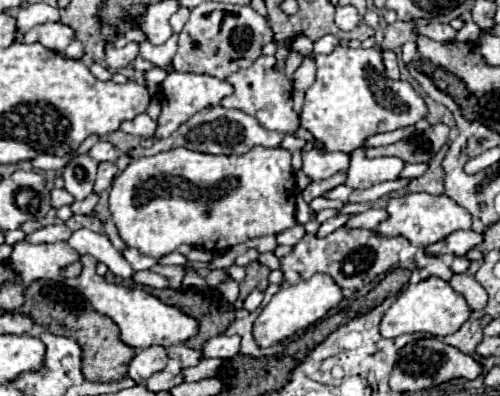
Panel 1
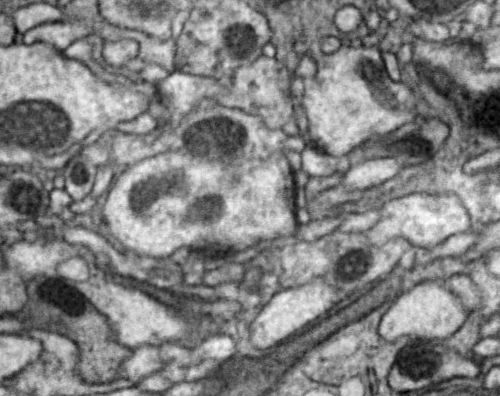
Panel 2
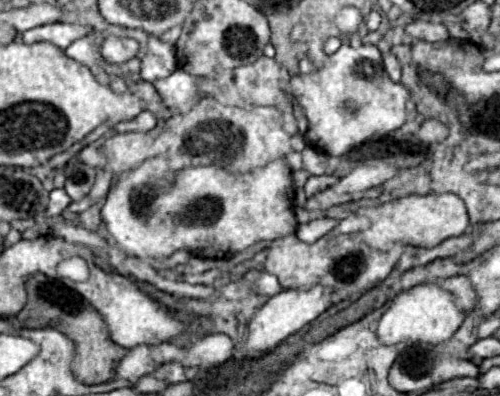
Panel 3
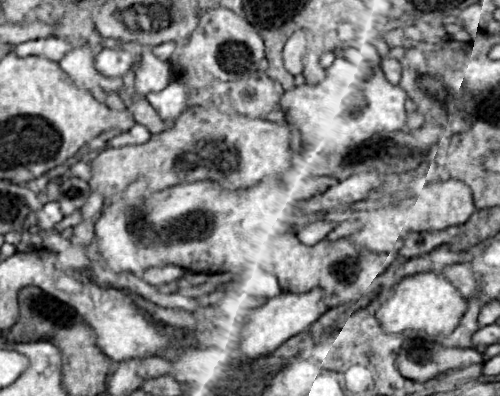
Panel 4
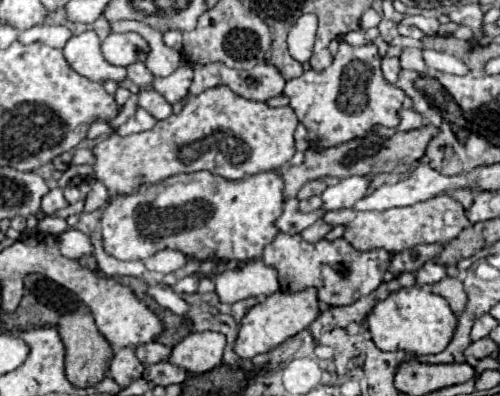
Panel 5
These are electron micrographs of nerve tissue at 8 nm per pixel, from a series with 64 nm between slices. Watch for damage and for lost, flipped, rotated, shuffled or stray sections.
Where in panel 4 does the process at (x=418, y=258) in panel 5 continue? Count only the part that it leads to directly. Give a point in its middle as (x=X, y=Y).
(x=418, y=244)

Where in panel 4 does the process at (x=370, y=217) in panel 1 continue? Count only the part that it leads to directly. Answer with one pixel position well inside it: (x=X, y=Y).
(x=344, y=230)

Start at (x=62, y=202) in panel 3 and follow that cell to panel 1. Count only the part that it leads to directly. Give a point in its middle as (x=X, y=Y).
(x=59, y=198)

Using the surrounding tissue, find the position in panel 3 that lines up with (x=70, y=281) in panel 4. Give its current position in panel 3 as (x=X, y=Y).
(x=76, y=267)

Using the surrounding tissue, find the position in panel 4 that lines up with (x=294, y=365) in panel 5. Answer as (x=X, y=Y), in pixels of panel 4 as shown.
(x=294, y=367)

